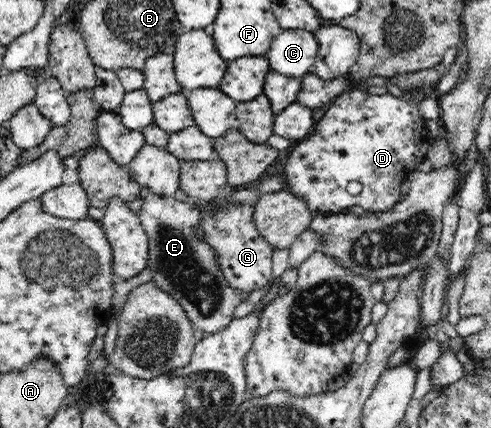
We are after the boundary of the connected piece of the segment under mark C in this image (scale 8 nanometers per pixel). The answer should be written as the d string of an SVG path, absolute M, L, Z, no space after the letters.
M300 28L283 30L266 51L271 70L294 79L311 72L319 49L315 34Z

